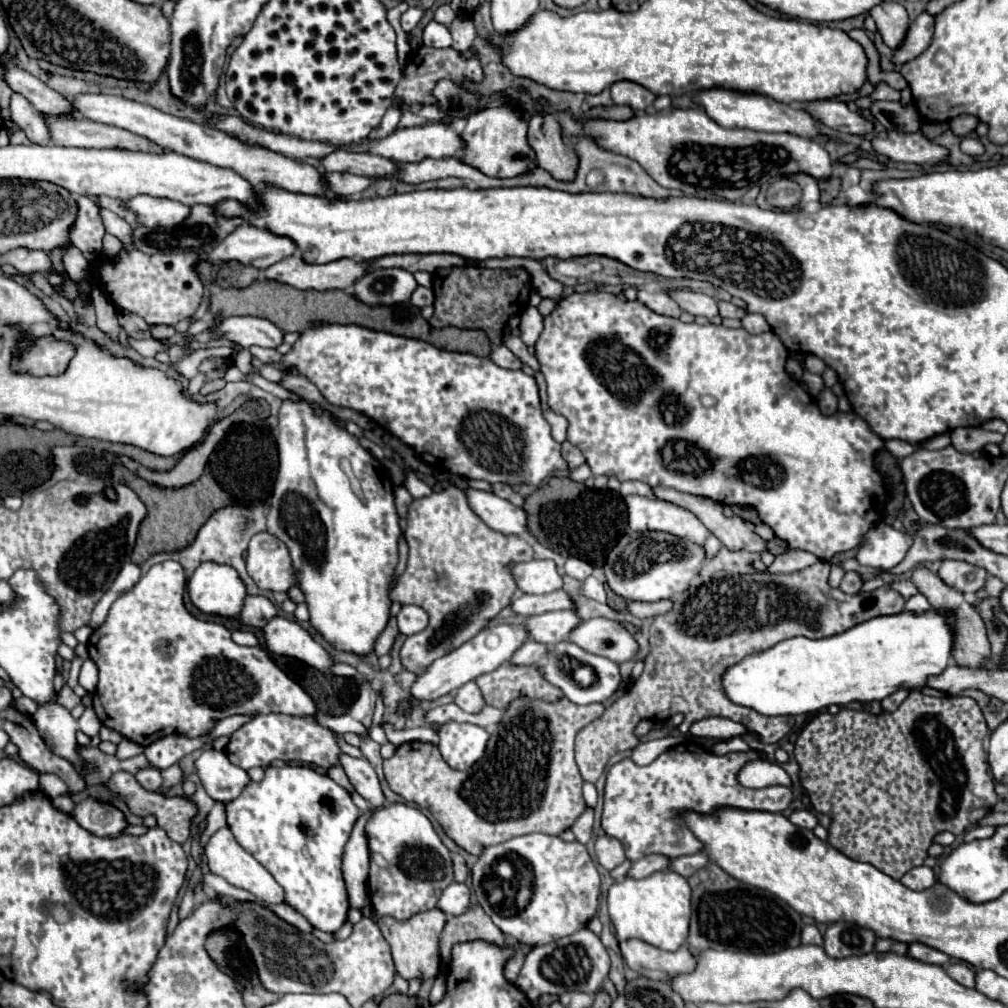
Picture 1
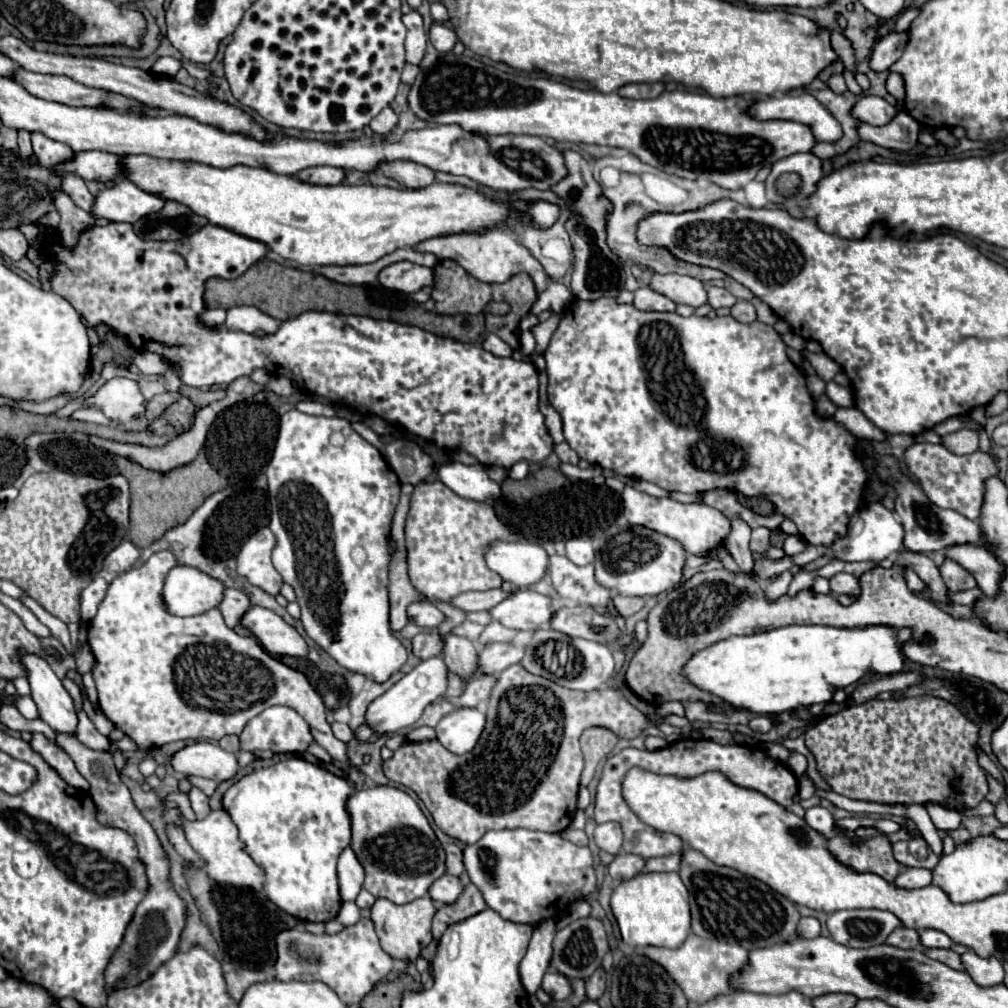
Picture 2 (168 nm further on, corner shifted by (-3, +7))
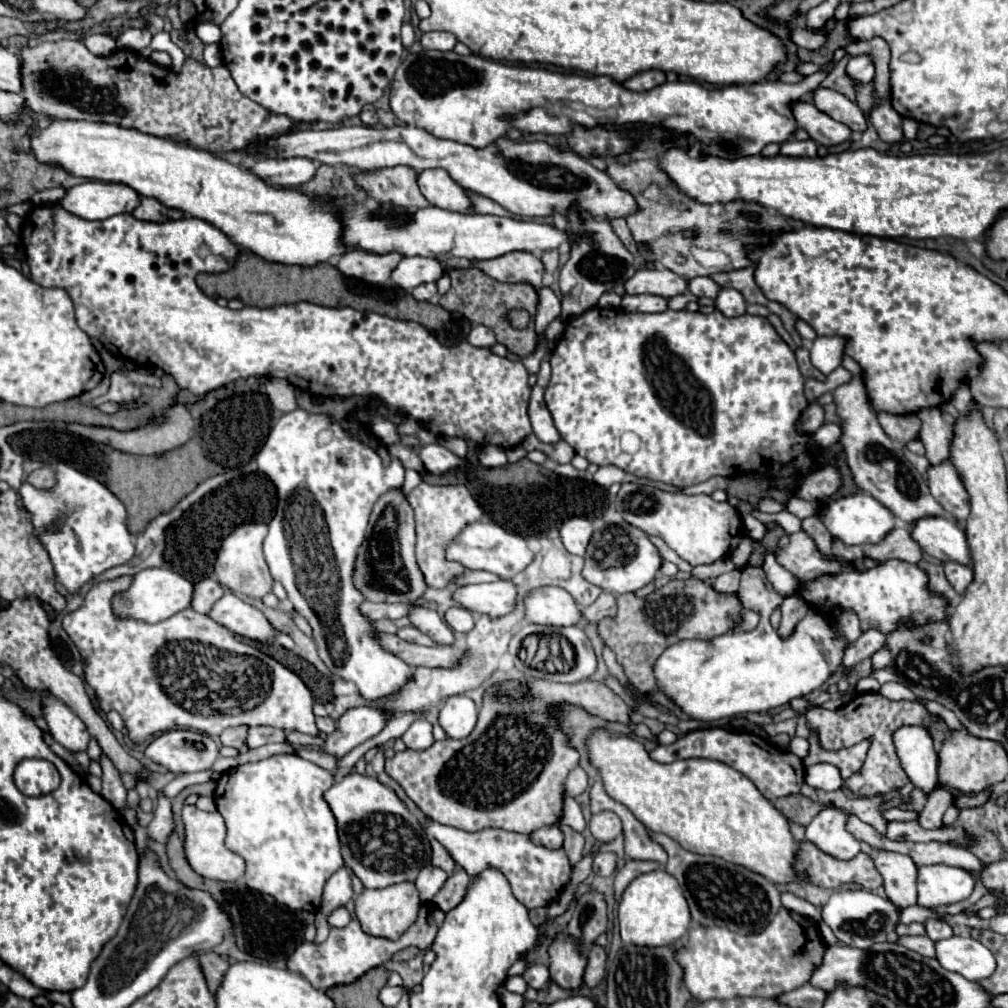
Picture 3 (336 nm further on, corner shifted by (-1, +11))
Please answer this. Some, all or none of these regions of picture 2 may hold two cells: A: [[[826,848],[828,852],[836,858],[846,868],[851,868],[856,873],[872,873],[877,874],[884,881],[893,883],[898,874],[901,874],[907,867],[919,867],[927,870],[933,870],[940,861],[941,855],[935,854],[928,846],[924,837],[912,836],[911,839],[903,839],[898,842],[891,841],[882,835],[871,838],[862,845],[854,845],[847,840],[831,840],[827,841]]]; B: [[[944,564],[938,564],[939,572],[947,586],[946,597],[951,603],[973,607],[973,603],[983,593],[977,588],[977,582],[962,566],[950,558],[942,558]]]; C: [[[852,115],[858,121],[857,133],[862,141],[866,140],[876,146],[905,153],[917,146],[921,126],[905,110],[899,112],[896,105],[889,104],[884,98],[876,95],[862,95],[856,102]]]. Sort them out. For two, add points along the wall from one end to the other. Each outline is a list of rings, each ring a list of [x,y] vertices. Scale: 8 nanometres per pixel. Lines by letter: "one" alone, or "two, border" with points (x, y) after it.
A: two, border (891, 843), (892, 855), (906, 867)
B: two, border (976, 588), (961, 590), (947, 591)
C: two, border (899, 112), (886, 125), (872, 125), (864, 121), (858, 122)

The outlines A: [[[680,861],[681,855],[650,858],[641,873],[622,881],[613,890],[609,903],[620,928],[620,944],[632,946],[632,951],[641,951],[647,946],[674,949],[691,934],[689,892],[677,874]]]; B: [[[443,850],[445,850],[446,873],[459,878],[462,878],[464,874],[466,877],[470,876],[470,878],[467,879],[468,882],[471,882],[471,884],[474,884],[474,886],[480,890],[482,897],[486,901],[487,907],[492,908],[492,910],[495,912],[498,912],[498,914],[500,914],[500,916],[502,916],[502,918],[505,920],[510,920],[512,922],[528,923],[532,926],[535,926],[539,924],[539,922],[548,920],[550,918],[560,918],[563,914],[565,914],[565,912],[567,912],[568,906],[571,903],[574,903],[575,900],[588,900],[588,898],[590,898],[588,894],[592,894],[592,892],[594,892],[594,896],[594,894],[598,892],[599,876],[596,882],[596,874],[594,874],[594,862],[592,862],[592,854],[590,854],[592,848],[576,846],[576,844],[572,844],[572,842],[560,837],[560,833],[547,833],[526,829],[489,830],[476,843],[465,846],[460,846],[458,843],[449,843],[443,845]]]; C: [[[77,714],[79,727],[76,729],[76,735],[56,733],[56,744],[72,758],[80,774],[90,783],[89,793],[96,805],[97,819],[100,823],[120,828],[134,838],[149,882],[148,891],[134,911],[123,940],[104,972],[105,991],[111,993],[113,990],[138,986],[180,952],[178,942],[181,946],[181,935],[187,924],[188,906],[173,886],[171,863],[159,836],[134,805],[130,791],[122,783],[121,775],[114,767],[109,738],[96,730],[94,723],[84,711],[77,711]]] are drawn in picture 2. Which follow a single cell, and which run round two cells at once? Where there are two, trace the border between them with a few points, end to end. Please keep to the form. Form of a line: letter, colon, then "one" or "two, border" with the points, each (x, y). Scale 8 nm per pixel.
A: two, border (676, 872), (652, 871), (641, 873)
B: two, border (462, 846), (462, 861), (465, 873)
C: two, border (74, 736), (87, 747), (109, 752)

